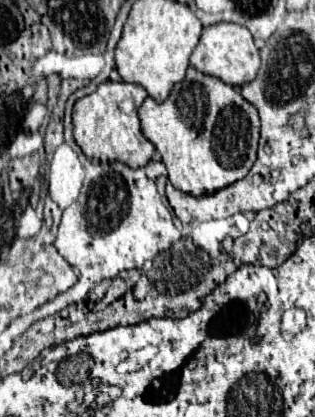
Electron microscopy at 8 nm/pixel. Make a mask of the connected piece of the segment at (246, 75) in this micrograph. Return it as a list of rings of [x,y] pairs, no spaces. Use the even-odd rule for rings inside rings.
[[[222,22],[204,28],[200,42],[190,56],[190,66],[206,76],[220,78],[222,82],[234,88],[242,88],[244,84],[250,84],[256,78],[260,70],[260,54],[258,54],[258,46],[252,40],[252,34],[244,26]]]

